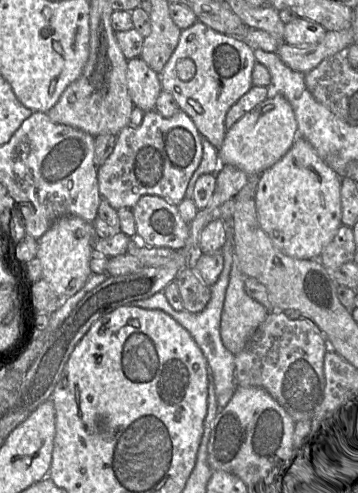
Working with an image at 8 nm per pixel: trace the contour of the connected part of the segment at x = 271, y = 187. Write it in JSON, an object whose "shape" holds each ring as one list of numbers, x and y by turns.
{"shape":[[297,137,288,152,261,175,254,200,258,221,273,244,284,254,302,260,319,259,342,225,341,178,304,138]]}

